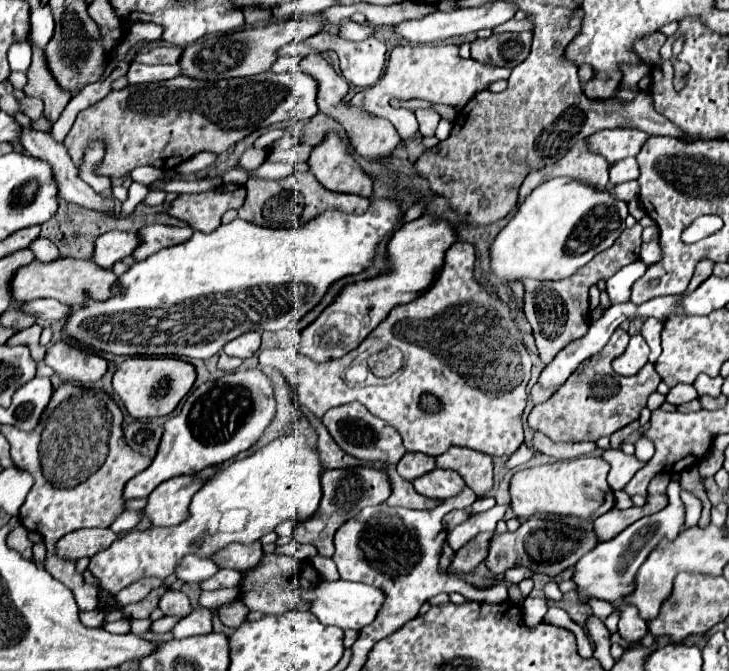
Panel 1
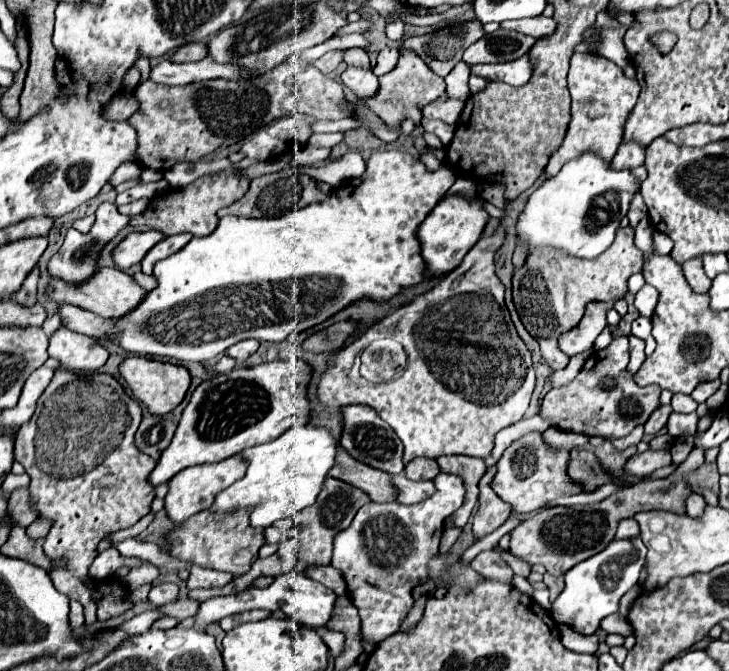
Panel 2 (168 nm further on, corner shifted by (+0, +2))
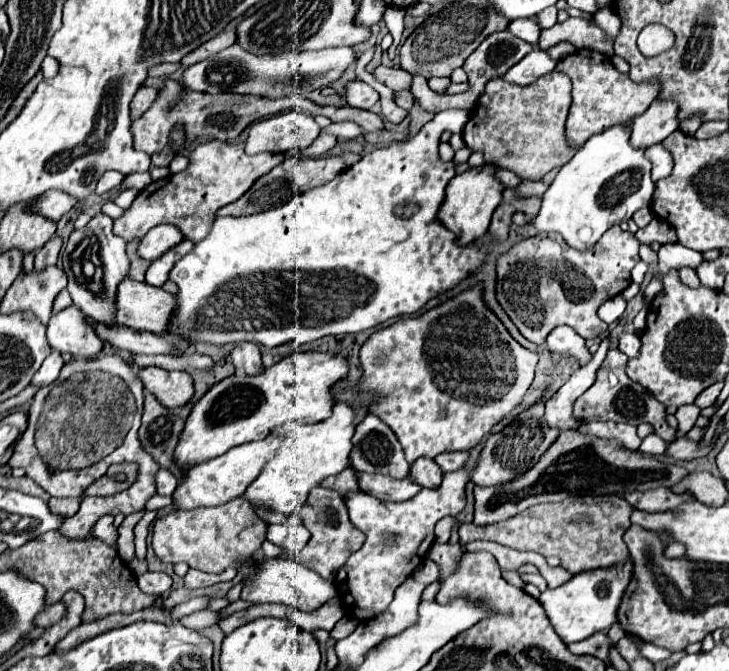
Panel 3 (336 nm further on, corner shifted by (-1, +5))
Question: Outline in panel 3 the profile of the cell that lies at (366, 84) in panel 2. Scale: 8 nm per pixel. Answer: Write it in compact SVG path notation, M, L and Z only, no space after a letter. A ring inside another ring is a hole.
M350 81L348 83L348 105L356 107L356 109L370 109L376 101L380 99L380 95L366 85L364 81Z

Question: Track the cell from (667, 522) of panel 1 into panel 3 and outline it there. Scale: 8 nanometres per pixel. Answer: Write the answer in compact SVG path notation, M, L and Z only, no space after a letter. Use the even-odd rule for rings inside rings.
M628 559L622 567L614 569L600 569L600 571L590 571L590 573L578 573L572 577L568 583L556 587L556 589L546 589L538 601L542 603L556 635L570 645L576 641L582 641L602 629L608 629L612 623L616 623L616 611L618 603L632 579L632 561Z

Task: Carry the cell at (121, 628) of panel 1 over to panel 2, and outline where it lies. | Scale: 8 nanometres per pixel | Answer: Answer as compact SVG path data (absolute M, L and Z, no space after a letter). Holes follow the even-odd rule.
M147 610L147 612L139 614L139 616L133 616L131 620L125 620L125 622L119 626L119 630L127 632L129 636L135 636L135 634L147 632L149 626L151 626L157 618L161 618L161 614L159 614L157 610Z

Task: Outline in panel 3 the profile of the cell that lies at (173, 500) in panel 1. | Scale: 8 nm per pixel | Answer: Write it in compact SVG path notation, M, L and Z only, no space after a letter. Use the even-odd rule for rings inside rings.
M268 435L262 441L238 445L220 457L208 459L206 463L192 467L186 473L184 481L174 491L176 509L194 509L194 507L202 507L202 505L222 505L230 499L242 497L242 491L246 491L246 487L260 475L262 467L276 455L280 443L282 443L280 435Z

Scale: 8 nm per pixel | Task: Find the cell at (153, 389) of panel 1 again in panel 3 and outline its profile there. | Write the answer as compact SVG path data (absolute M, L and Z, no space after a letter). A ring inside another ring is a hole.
M144 367L138 371L144 387L168 409L186 405L194 397L192 377L182 371L164 371L160 367Z

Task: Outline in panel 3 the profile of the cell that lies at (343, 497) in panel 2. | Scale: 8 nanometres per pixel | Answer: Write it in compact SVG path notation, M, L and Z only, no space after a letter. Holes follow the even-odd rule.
M314 487L314 491L310 491L310 499L306 499L306 507L300 507L298 515L312 535L308 545L300 551L300 563L322 575L322 579L334 579L336 571L346 563L348 555L362 545L362 531L350 523L342 495L332 489Z

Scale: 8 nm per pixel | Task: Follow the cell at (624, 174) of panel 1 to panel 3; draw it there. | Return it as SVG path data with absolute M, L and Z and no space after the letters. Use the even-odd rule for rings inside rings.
M656 99L642 115L632 121L632 145L650 147L666 139L678 127L678 103L672 99Z

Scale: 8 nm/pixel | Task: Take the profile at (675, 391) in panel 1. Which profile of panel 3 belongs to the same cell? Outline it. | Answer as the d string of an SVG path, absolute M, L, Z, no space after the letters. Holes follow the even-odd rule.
M682 405L682 407L678 407L678 411L676 411L676 419L678 419L678 423L680 423L678 433L680 433L680 435L688 433L688 431L696 425L698 415L700 415L700 409L698 409L696 405Z

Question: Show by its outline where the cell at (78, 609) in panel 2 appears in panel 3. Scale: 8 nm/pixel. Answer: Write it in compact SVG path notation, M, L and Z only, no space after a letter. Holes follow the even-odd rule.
M62 603L48 605L38 613L38 617L34 619L34 625L36 627L50 627L52 623L56 623L56 621L60 621L64 617L64 611L66 611L66 607Z

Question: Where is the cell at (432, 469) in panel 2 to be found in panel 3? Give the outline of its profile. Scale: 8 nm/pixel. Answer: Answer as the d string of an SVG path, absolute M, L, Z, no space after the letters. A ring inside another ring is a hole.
M418 459L416 463L412 463L410 467L410 479L416 481L422 487L428 489L436 489L442 483L442 469L434 463L434 459Z

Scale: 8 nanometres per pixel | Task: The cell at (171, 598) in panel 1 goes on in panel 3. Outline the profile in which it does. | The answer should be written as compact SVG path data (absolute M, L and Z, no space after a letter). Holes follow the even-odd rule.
M146 571L136 579L138 579L138 587L150 595L164 595L172 585L172 577L160 571Z

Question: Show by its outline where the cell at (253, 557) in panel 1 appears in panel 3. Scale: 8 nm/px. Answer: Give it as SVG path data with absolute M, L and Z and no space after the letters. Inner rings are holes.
M242 497L232 499L230 503L216 505L216 507L196 507L190 511L176 509L160 519L154 521L152 529L152 549L164 563L188 563L190 569L202 569L206 573L222 573L226 567L232 567L236 559L246 559L250 555L256 555L260 551L260 545L266 539L266 523L254 513L250 503Z

